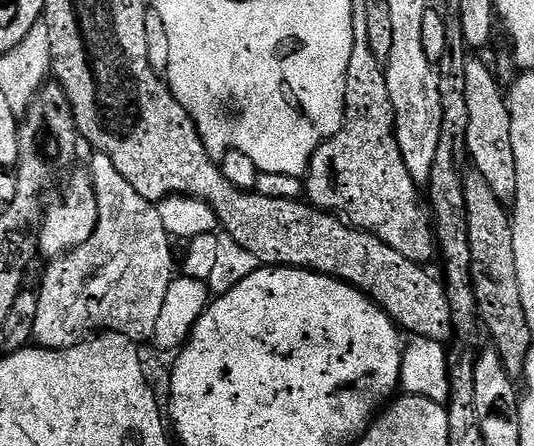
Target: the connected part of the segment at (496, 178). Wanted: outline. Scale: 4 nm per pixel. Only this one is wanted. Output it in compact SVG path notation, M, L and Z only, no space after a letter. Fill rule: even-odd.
M468 59L465 66L465 98L469 102L469 134L467 145L474 171L480 172L489 182L493 194L505 206L515 203L517 194L517 162L513 158L511 137L511 115L507 109L507 98L496 73L483 60Z

